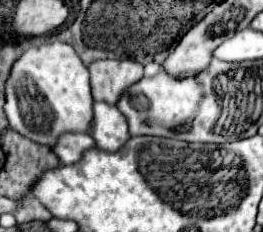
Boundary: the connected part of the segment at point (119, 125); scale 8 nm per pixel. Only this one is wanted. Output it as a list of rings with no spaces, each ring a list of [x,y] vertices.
[[[102,101],[94,103],[94,123],[90,123],[88,133],[106,151],[118,151],[130,139],[126,117],[114,105]]]

